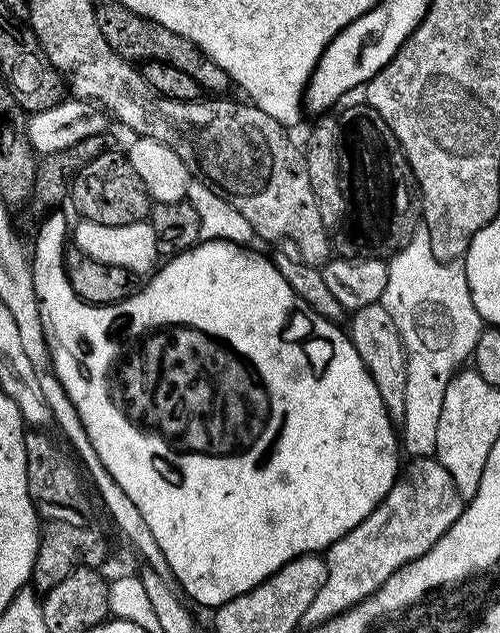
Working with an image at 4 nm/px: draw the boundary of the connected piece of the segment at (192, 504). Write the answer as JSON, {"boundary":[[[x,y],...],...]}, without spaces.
{"boundary":[[[44,224],[38,231],[38,239],[46,244],[38,251],[38,263],[36,259],[33,264],[35,296],[40,321],[48,325],[45,328],[46,342],[53,356],[54,375],[62,382],[67,397],[75,406],[87,431],[88,441],[103,462],[104,469],[140,511],[170,566],[173,578],[179,583],[177,586],[182,586],[200,606],[211,609],[225,607],[228,601],[259,587],[289,559],[325,552],[340,537],[360,525],[360,521],[372,514],[385,499],[400,475],[400,439],[395,424],[394,427],[390,424],[391,416],[364,361],[360,361],[360,353],[356,353],[349,334],[329,323],[324,316],[317,315],[314,312],[317,310],[294,292],[277,262],[274,264],[258,251],[249,251],[249,246],[223,239],[208,239],[189,251],[167,258],[156,273],[149,276],[150,284],[143,289],[142,295],[134,293],[120,303],[99,305],[81,299],[72,289],[68,271],[58,267],[54,247],[50,244],[54,239],[53,225]]]}

